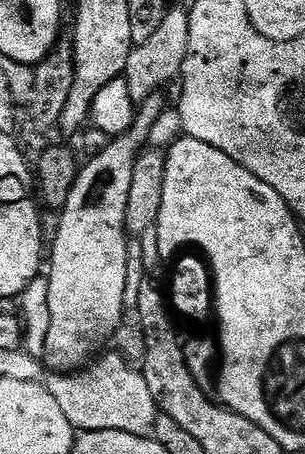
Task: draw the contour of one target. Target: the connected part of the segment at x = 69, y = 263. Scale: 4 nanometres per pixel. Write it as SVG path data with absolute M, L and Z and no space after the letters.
M152 93L139 104L140 112L132 128L115 136L88 164L79 168L76 184L58 215L56 234L50 243L52 268L46 271L46 323L42 362L49 372L71 373L83 368L101 350L104 342L115 336L126 318L124 294L128 284L128 241L124 229L126 201L130 193L130 177L134 177L134 161L145 150L150 131L166 110L160 93Z

